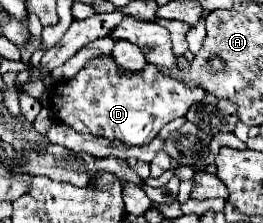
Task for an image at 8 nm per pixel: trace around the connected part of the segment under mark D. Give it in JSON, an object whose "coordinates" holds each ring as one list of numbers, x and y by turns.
{"coordinates":[[97,57,97,59,91,59,73,79,65,79,65,81,53,85,51,107,55,107,55,109,51,109,51,111,57,117,57,121,69,125,77,133,91,133,91,135,99,135,105,139,117,139,127,145,147,145,153,137,159,135,163,125,167,125,169,121,177,119,177,117,185,117,189,107,195,103,201,103,205,99,205,95,207,95,205,89,187,87,183,81,179,81,171,75,165,75,155,65,147,65,143,69,143,73,131,75,131,73,119,69,119,65,115,63,113,57]]}

